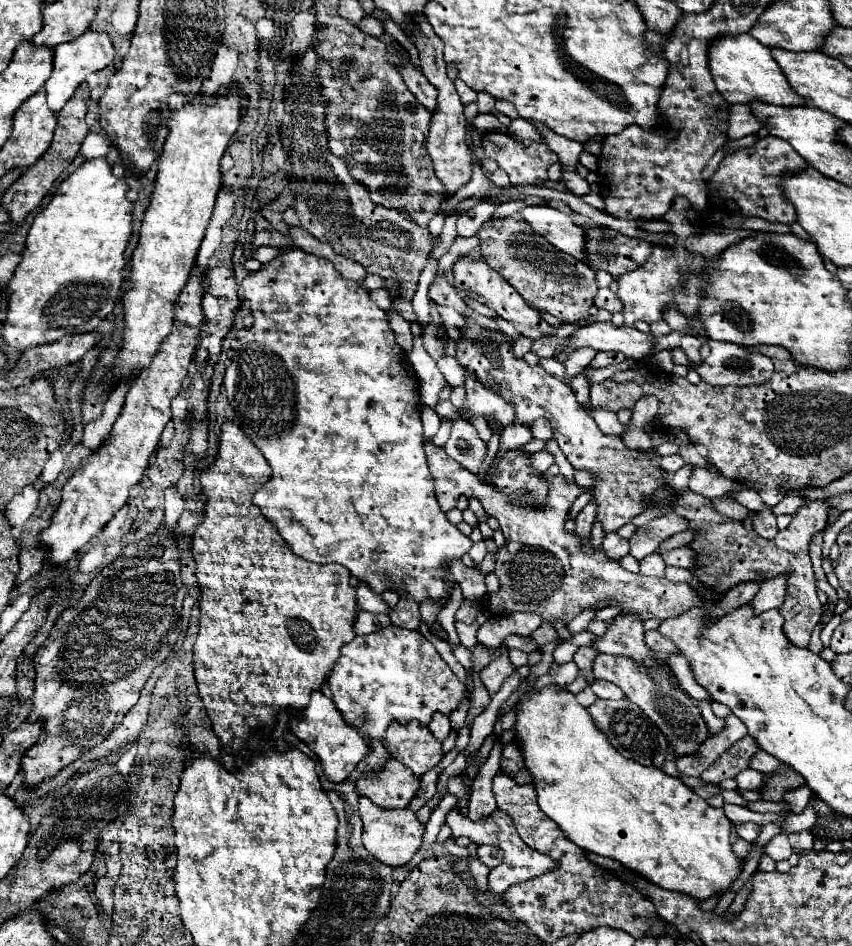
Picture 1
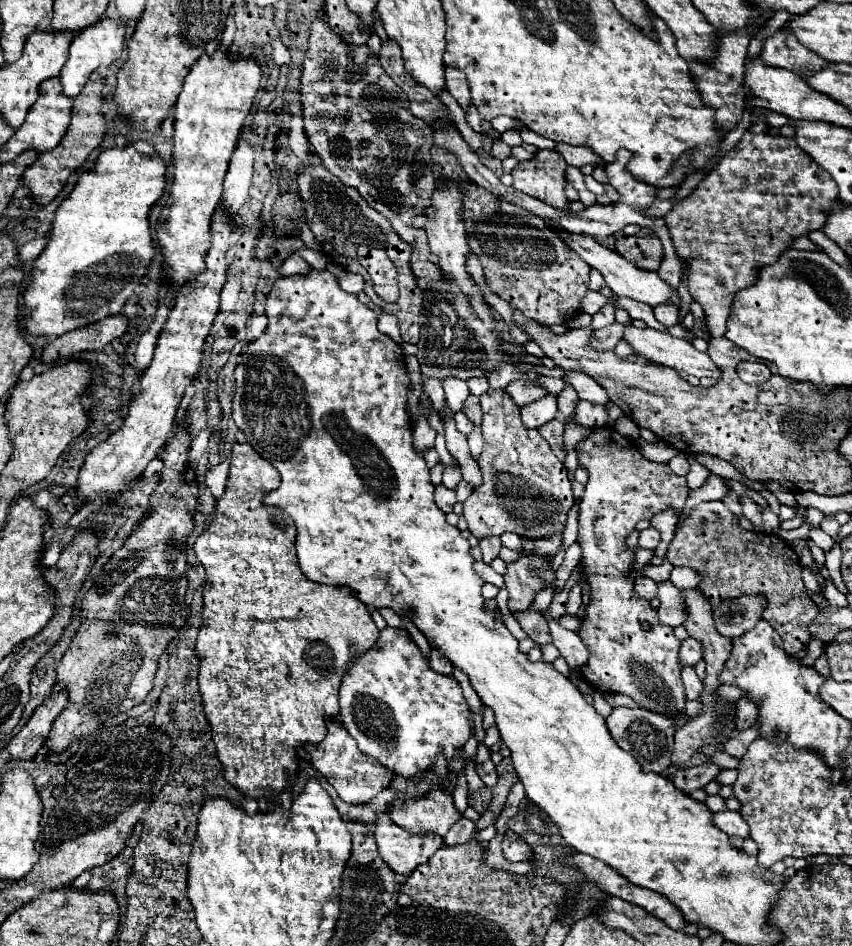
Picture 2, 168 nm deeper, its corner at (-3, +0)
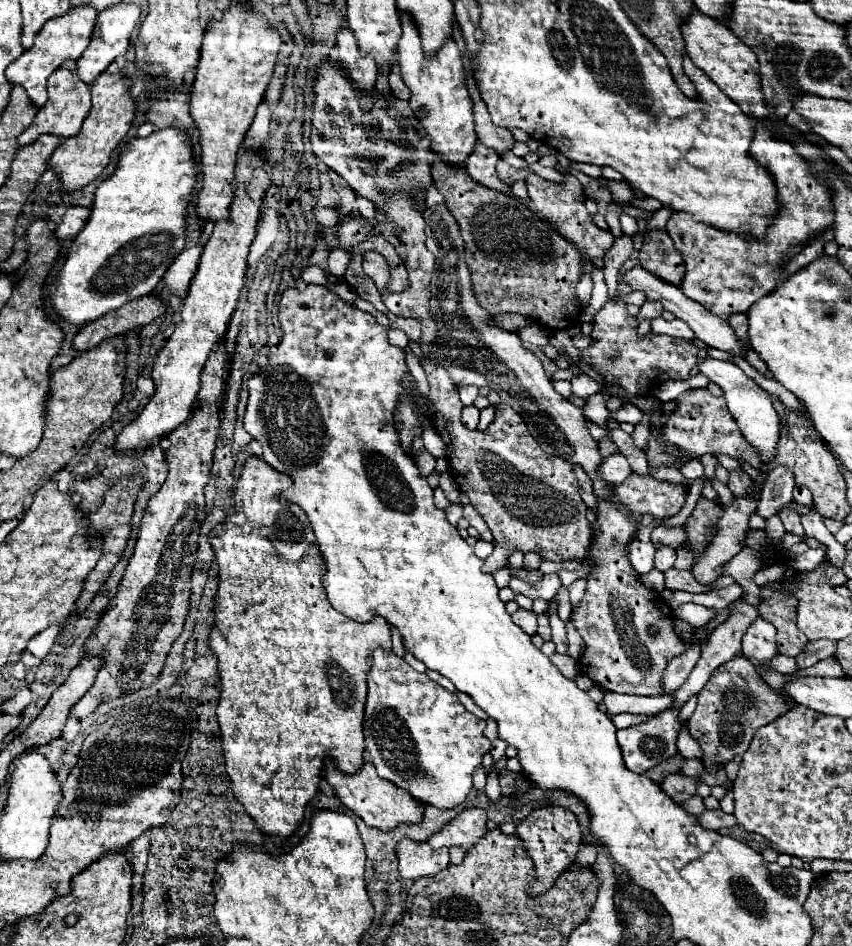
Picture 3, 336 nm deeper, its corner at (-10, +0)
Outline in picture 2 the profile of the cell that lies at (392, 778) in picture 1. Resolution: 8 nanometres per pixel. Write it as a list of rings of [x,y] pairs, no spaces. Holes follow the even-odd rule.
[[[432,791],[422,799],[402,797],[392,805],[388,813],[398,827],[414,833],[414,835],[440,835],[444,837],[448,829],[462,817],[462,813],[454,807],[454,799],[444,791]]]

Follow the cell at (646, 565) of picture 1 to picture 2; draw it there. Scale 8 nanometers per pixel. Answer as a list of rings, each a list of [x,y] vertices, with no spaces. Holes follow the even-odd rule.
[[[670,581],[658,585],[658,599],[660,599],[658,615],[660,615],[662,623],[666,623],[670,627],[678,627],[686,621],[688,605],[684,603],[682,593]]]

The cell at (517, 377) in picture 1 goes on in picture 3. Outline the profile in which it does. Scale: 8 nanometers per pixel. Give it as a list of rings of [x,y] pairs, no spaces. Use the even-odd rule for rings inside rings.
[[[631,473],[623,483],[611,487],[611,495],[607,499],[597,499],[595,507],[595,527],[591,535],[591,547],[589,547],[589,557],[587,565],[591,567],[587,575],[587,591],[585,597],[581,599],[579,607],[573,611],[573,623],[581,637],[585,639],[585,653],[579,657],[579,669],[583,675],[587,675],[595,685],[615,691],[615,693],[631,693],[631,695],[663,695],[663,671],[669,665],[669,661],[685,651],[683,639],[677,635],[673,627],[673,613],[665,599],[645,587],[639,581],[639,573],[633,569],[629,561],[629,543],[633,541],[641,517],[651,515],[655,519],[667,519],[677,515],[689,495],[689,485],[687,483],[671,483],[671,481],[657,481],[651,475],[639,475]],[[647,627],[659,627],[657,637],[651,637],[647,633]]]

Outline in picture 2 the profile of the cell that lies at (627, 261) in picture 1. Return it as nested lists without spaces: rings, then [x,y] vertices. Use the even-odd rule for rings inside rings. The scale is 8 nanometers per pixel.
[[[656,235],[644,237],[644,263],[642,265],[636,263],[636,265],[642,269],[648,269],[648,271],[658,271],[662,255],[664,255],[664,247],[662,247],[660,239]]]

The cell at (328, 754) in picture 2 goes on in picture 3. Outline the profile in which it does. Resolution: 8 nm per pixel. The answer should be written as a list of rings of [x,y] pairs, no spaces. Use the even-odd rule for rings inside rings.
[[[331,757],[325,759],[325,779],[335,789],[339,801],[345,807],[349,807],[355,815],[359,815],[367,825],[377,829],[393,829],[399,823],[417,823],[417,819],[421,819],[421,803],[413,801],[409,791],[403,791],[401,787],[381,779],[371,763],[363,765],[365,767],[361,767],[355,773],[343,773]]]

